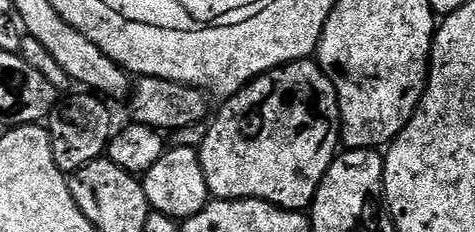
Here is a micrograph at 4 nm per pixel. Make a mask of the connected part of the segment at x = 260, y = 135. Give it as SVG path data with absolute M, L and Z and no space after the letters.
M316 59L296 60L272 68L253 81L240 93L239 100L257 105L246 112L233 108L226 116L214 119L209 124L206 140L199 147L210 193L219 200L266 200L292 212L308 209L341 144L341 101L331 78Z

